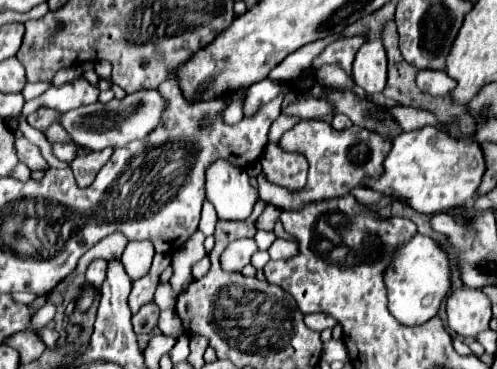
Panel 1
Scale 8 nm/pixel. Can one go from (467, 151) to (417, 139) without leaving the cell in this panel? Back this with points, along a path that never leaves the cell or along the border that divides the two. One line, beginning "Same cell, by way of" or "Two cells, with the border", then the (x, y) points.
Same cell, by way of (441, 158)

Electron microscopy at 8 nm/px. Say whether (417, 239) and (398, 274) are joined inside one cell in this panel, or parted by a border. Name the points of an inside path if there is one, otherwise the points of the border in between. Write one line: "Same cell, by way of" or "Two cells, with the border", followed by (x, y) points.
Same cell, by way of (410, 257)

